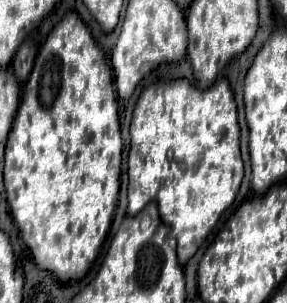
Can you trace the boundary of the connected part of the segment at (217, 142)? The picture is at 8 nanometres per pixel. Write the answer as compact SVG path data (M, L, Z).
M186 79L152 83L142 91L136 103L130 137L132 145L128 157L128 215L134 217L146 203L158 203L162 221L174 231L178 239L178 263L184 267L186 261L204 243L208 233L214 229L220 215L234 203L240 183L244 179L236 101L228 81L218 79L206 91L200 91Z

